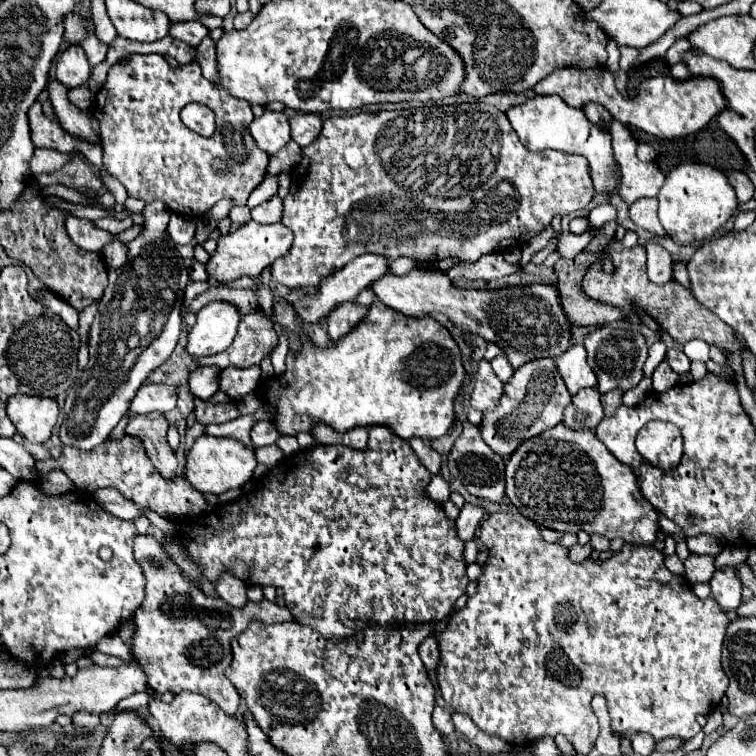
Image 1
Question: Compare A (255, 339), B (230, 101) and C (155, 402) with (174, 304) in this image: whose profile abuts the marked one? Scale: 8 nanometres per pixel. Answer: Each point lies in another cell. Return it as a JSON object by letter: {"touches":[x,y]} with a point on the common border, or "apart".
{"A":"apart","B":{"touches":[163,204]},"C":{"touches":[133,396]}}

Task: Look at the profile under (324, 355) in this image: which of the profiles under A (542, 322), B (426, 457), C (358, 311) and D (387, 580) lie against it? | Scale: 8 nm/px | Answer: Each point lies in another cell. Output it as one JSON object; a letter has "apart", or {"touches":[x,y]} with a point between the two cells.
{"A":{"touches":[402,312]},"B":{"touches":[419,438]},"C":{"touches":[353,329]},"D":{"touches":[391,429]}}

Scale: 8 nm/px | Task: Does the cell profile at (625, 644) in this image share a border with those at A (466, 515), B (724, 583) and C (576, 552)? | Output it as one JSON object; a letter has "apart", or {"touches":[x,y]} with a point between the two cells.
{"A":{"touches":[481,523]},"B":{"touches":[719,605]},"C":{"touches":[574,559]}}

